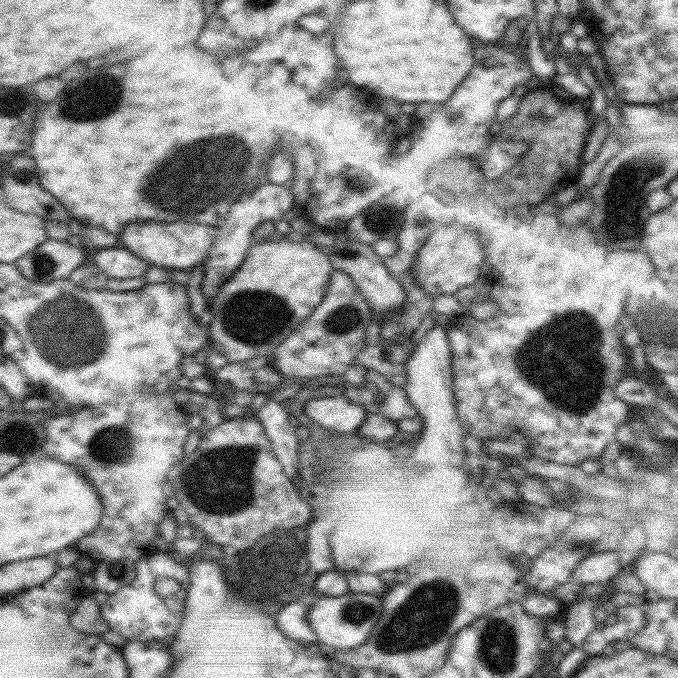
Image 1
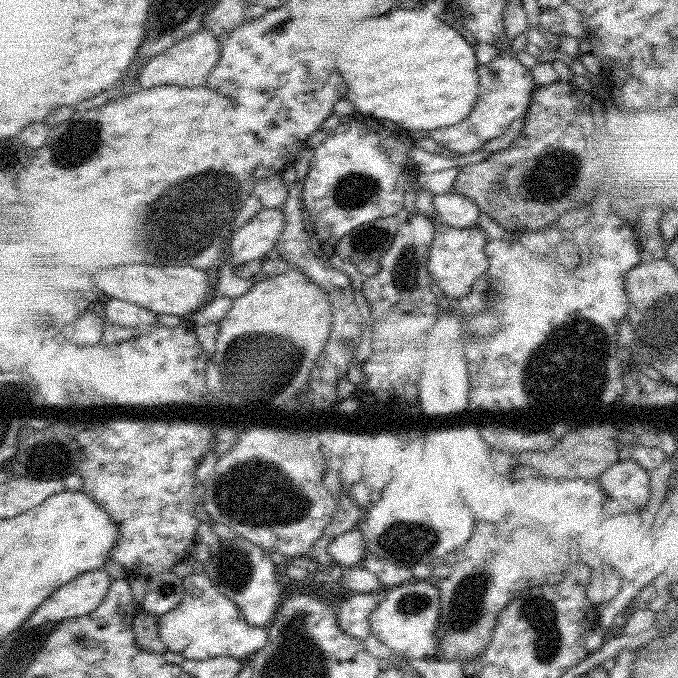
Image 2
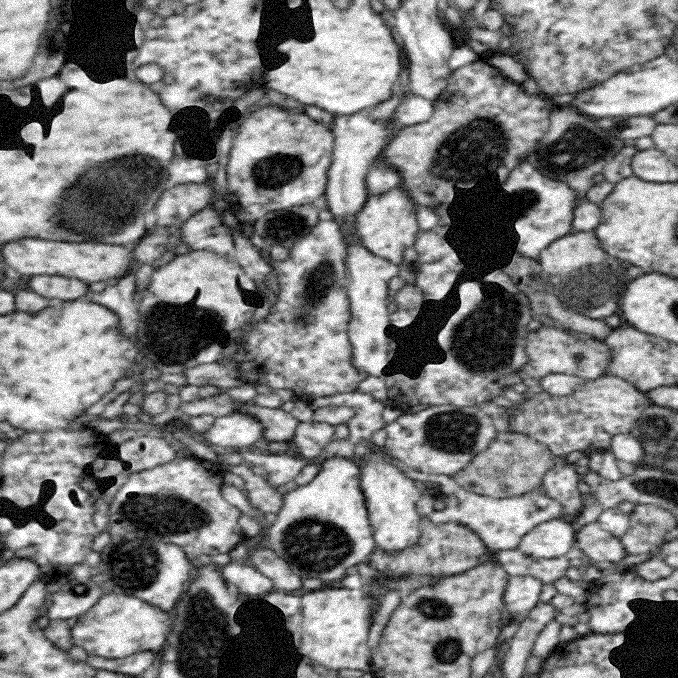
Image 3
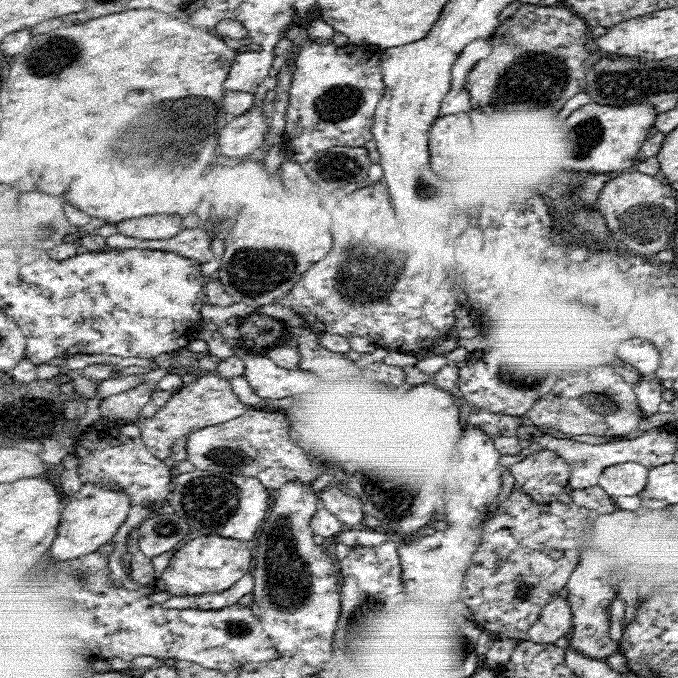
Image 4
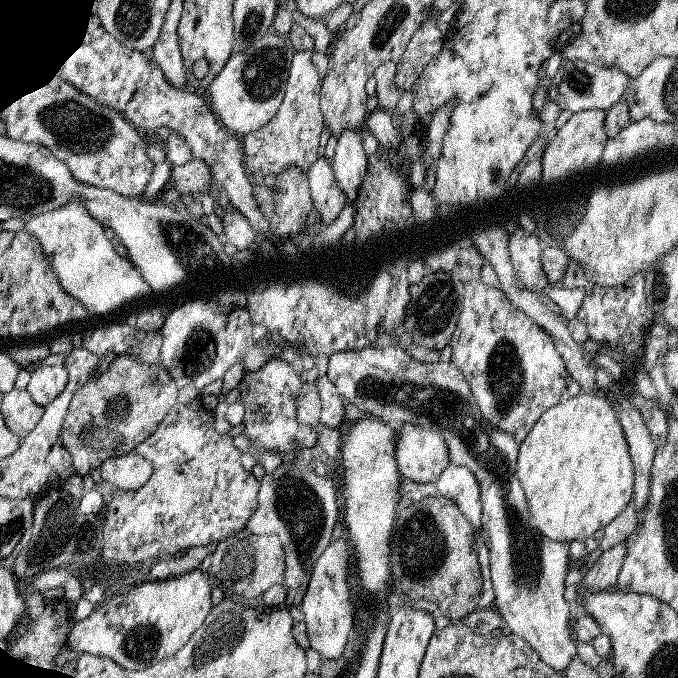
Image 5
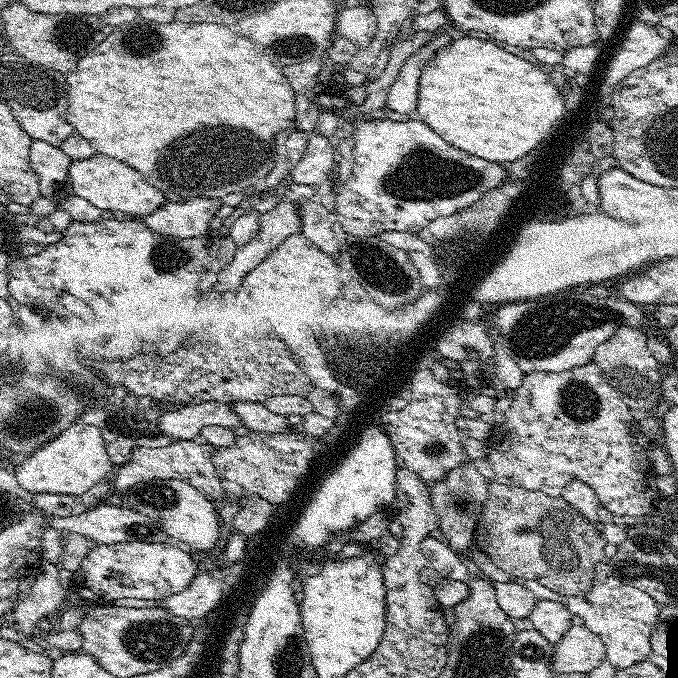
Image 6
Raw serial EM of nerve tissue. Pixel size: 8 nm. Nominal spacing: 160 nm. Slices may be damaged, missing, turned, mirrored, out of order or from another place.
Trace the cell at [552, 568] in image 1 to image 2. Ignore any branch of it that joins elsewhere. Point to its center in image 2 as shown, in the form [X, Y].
[629, 484]

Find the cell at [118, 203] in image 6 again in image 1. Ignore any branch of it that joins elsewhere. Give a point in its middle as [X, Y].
[179, 246]

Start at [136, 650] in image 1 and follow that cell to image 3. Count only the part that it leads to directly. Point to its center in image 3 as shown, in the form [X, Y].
[137, 664]

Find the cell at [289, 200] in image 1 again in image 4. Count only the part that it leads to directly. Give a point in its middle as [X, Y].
[239, 137]

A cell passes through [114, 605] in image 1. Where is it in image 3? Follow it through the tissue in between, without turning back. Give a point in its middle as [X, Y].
[118, 626]

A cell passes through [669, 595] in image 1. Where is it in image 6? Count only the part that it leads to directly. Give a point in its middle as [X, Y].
[552, 620]

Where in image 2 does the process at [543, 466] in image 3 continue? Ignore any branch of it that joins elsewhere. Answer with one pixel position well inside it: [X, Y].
[590, 450]

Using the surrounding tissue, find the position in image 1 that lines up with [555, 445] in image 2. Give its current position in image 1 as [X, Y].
[541, 481]

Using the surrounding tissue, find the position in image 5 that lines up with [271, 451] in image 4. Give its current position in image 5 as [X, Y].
[269, 156]

